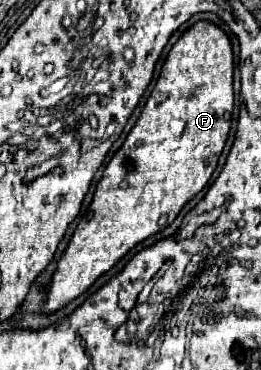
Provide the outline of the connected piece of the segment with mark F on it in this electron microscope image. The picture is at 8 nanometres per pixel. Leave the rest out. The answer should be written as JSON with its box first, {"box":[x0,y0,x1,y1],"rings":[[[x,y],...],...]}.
{"box":[41,21,233,315],"rings":[[[197,21],[181,39],[171,47],[161,75],[143,105],[143,111],[129,131],[121,149],[113,155],[105,167],[103,177],[97,183],[89,211],[79,221],[73,237],[57,261],[57,269],[51,277],[51,285],[41,309],[43,315],[53,315],[55,311],[69,305],[81,293],[85,293],[93,283],[95,275],[109,271],[121,257],[127,255],[143,239],[163,231],[175,221],[183,205],[193,199],[211,179],[219,155],[225,147],[233,113],[233,51],[229,37],[217,25],[209,21]]]}

